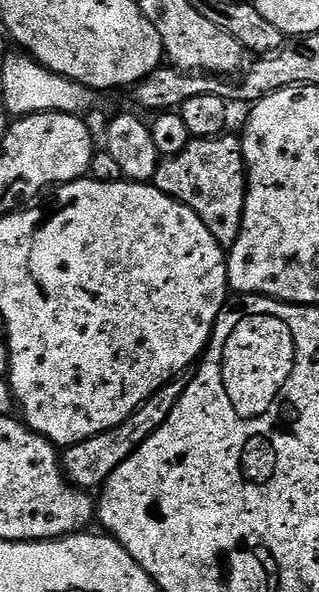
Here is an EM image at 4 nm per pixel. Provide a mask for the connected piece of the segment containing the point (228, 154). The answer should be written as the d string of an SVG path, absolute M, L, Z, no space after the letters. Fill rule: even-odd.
M230 134L216 135L213 139L191 138L190 144L180 149L180 153L167 155L159 162L152 180L153 187L160 189L160 193L192 209L192 213L196 213L196 217L208 225L208 233L212 233L212 237L216 237L224 249L230 248L240 233L246 204L246 162L242 156L242 140L237 134Z

